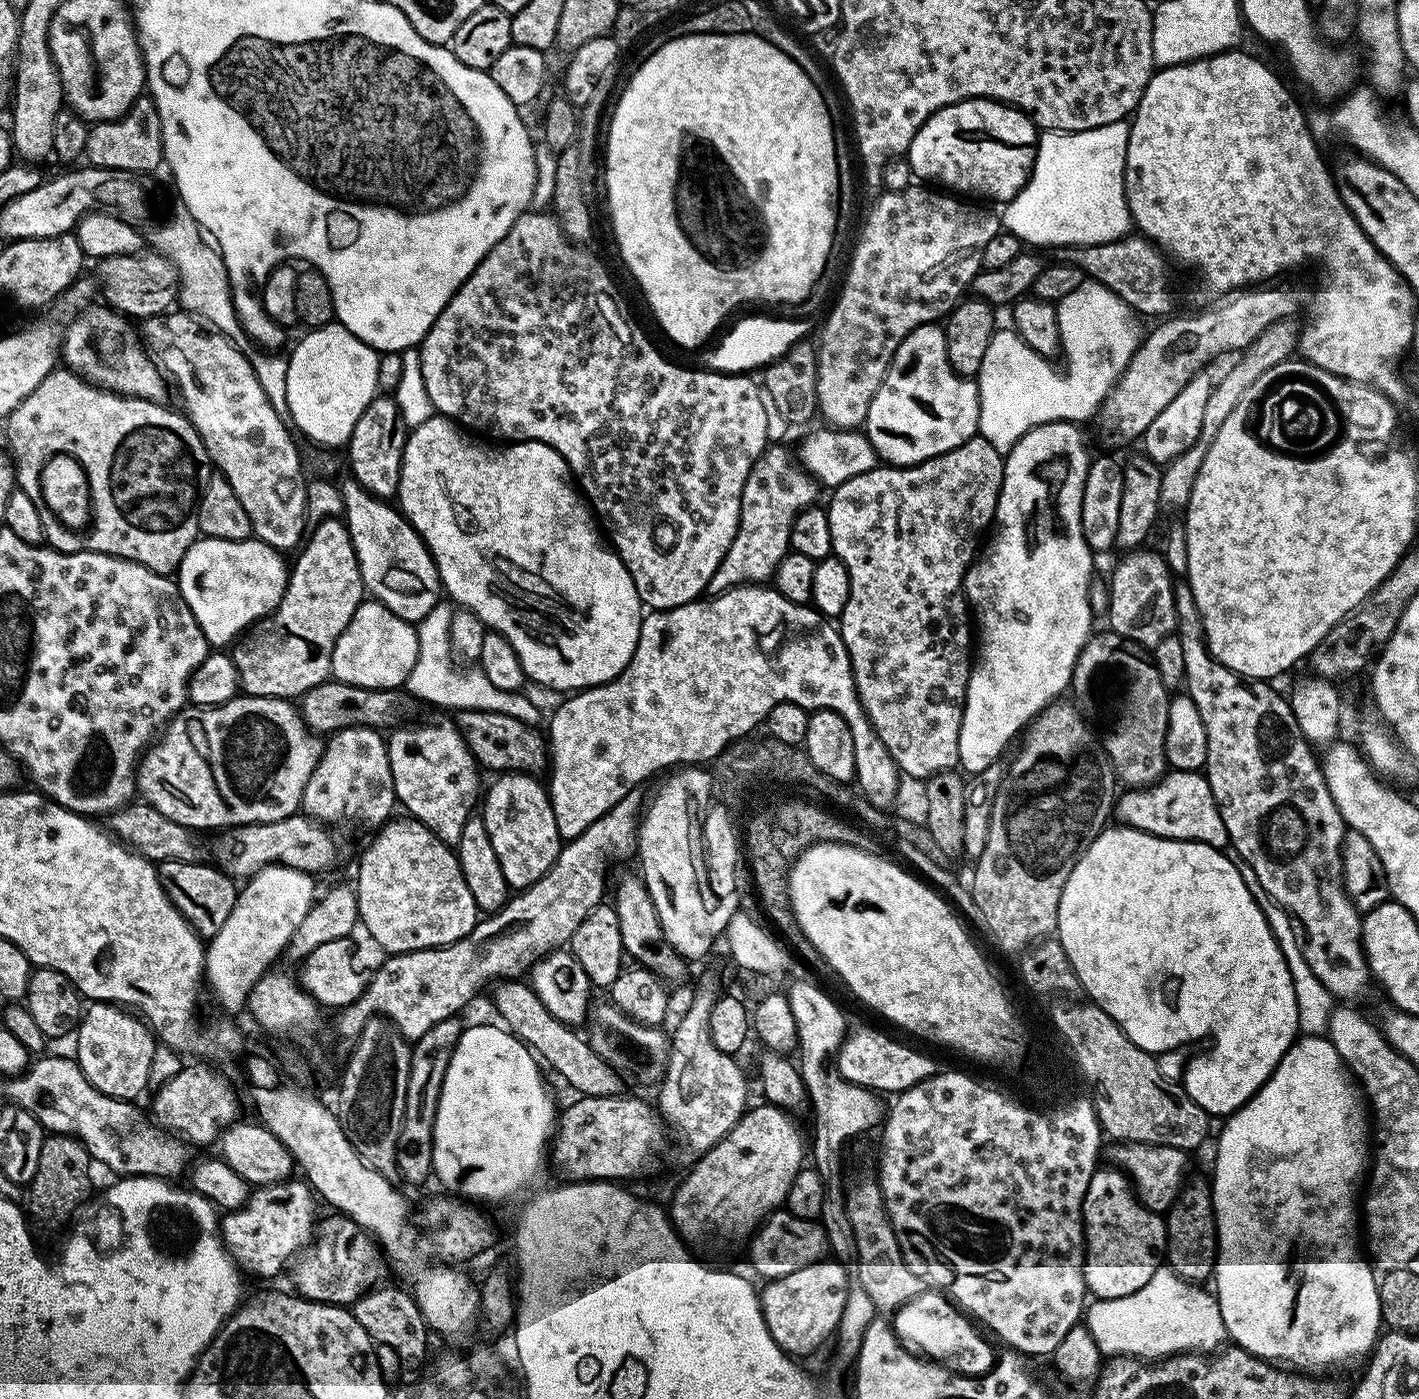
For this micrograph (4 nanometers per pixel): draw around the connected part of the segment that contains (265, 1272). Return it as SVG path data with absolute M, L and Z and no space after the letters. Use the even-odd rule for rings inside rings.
M300 1178L253 1187L244 1206L223 1217L223 1239L247 1275L249 1272L252 1276L276 1276L284 1267L284 1271L289 1267L297 1253L312 1243L318 1227L316 1204L316 1193Z

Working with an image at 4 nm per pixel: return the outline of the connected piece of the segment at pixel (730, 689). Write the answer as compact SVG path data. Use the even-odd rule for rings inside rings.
M746 584L738 588L731 588L725 592L717 592L705 598L697 598L689 604L683 604L677 608L665 608L663 610L652 610L641 619L640 633L638 634L638 646L630 658L630 662L625 668L610 682L600 684L597 688L585 688L579 692L573 692L556 708L556 713L552 716L552 721L546 727L546 743L550 749L550 773L552 777L546 780L548 790L548 800L554 810L554 822L558 826L558 834L561 841L574 840L586 831L590 825L602 818L611 808L622 798L626 797L630 791L640 788L643 780L651 778L655 772L660 772L663 768L667 770L675 769L677 766L704 766L715 761L721 752L725 751L733 742L743 740L756 727L763 725L768 719L768 715L774 706L779 703L794 703L807 709L809 713L828 709L836 711L845 719L846 725L850 728L850 733L854 738L854 762L856 763L855 783L860 783L863 799L869 804L881 810L888 810L893 807L895 794L898 790L901 771L897 768L890 750L878 738L874 726L864 713L862 702L858 698L858 690L854 682L854 674L850 666L850 658L846 646L840 637L840 629L831 619L825 618L808 604L795 604L782 594L778 594L775 587L757 586Z

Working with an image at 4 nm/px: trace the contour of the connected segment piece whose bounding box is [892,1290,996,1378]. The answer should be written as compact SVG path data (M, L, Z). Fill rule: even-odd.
M927 1290L907 1301L892 1316L892 1325L897 1336L905 1343L922 1348L925 1355L936 1360L956 1354L955 1367L961 1375L977 1378L992 1371L996 1354L989 1344L972 1328L969 1317L962 1313L950 1300L938 1290Z

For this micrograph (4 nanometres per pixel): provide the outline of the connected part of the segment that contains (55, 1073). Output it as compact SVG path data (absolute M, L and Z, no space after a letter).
M41 1055L23 1073L5 1079L4 1096L9 1105L38 1118L41 1127L52 1134L74 1136L86 1146L89 1157L105 1164L117 1177L158 1176L171 1181L189 1171L189 1145L179 1135L153 1122L131 1100L116 1100L99 1092L91 1079L68 1056Z

